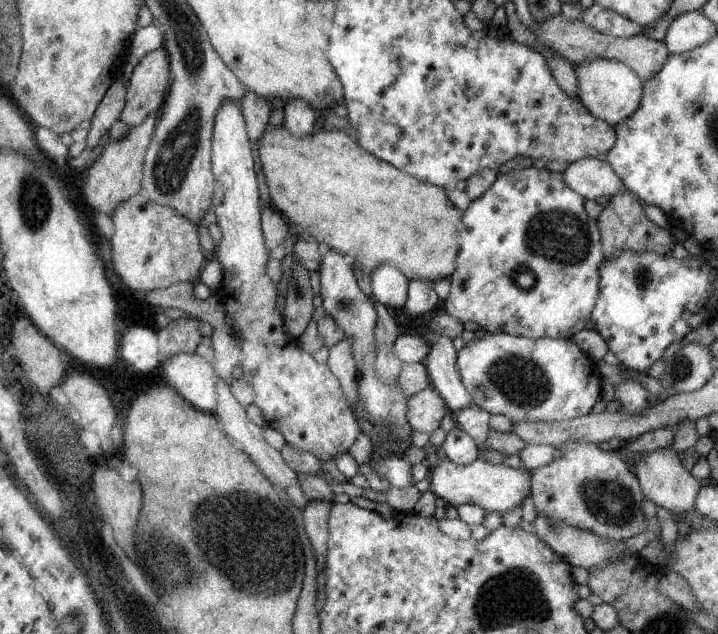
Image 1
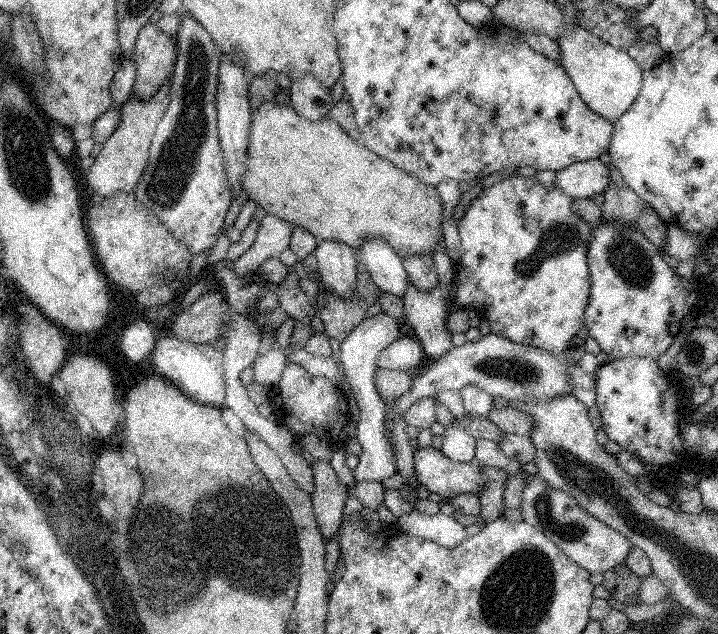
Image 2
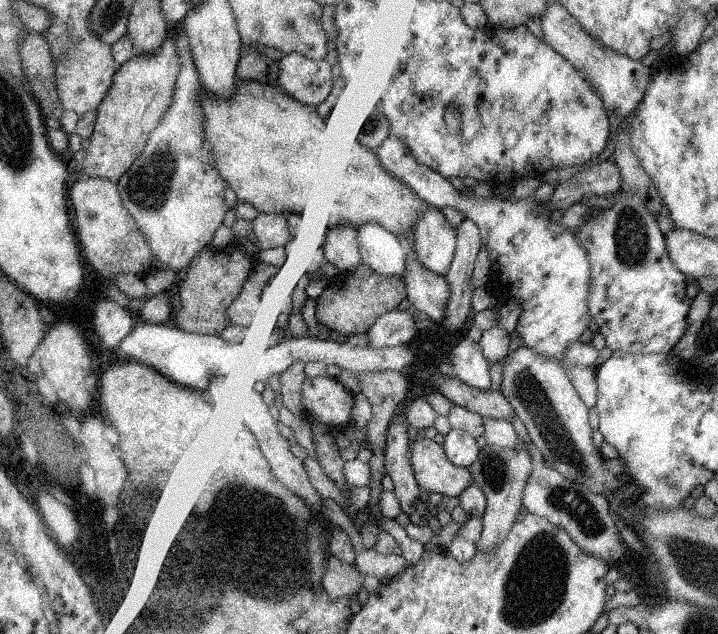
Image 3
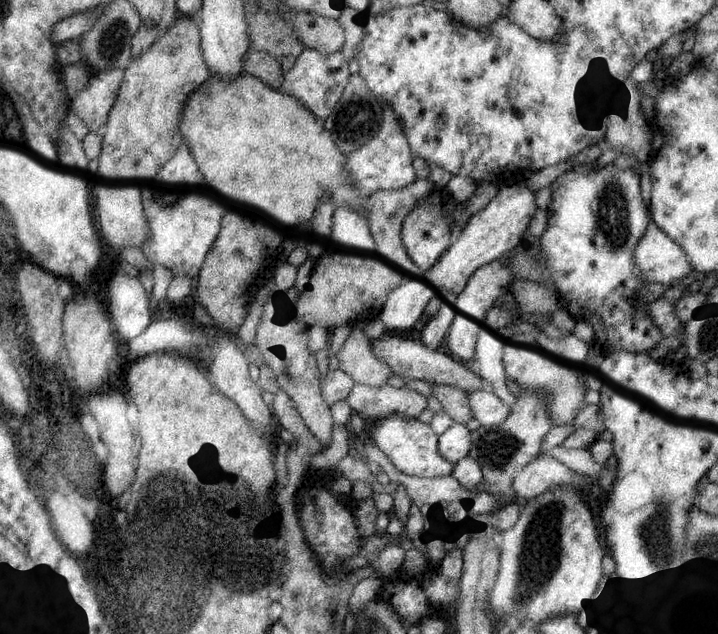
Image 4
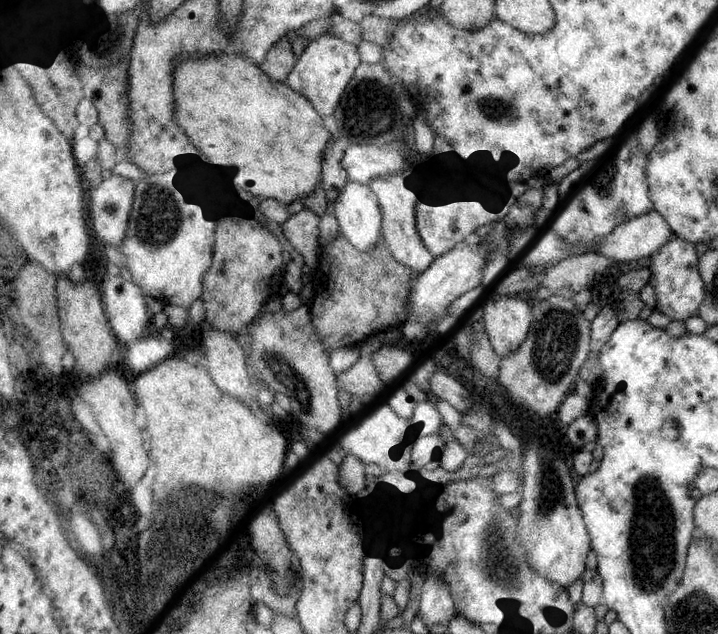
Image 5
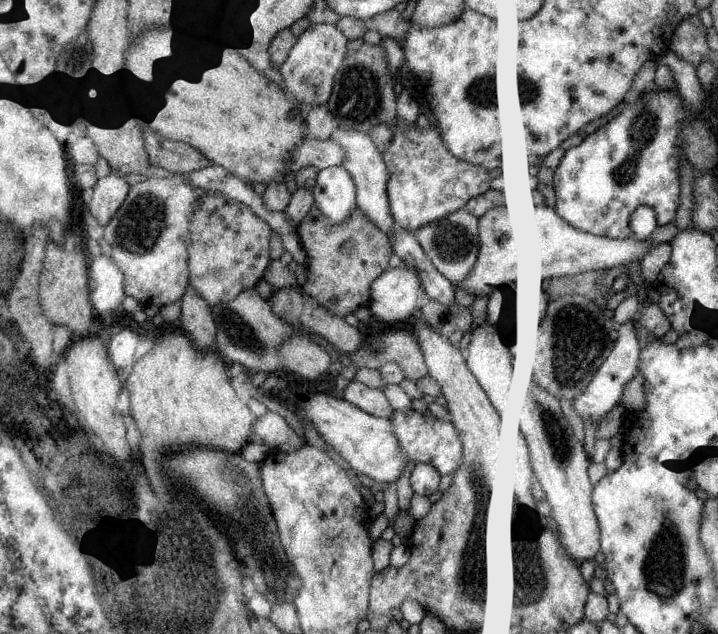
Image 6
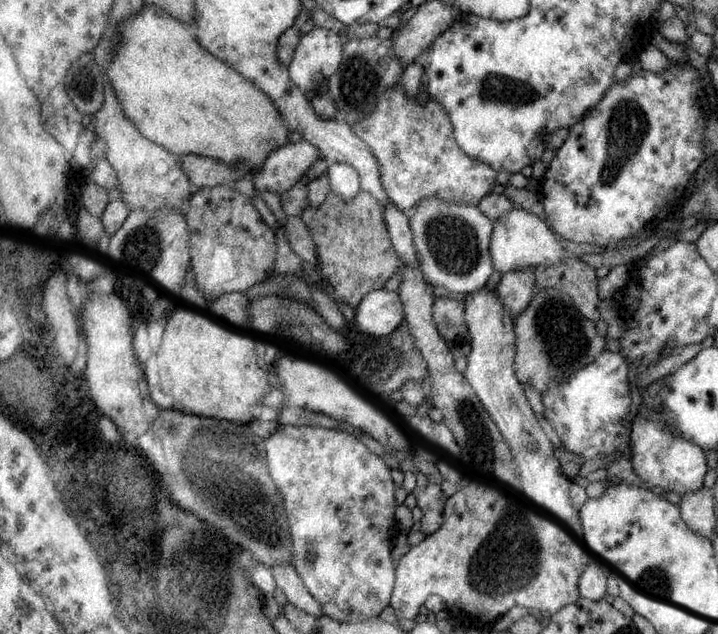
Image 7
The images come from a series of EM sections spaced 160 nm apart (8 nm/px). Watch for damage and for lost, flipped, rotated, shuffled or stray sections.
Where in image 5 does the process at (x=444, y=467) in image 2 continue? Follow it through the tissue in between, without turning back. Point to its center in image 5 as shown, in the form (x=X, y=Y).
(x=372, y=433)

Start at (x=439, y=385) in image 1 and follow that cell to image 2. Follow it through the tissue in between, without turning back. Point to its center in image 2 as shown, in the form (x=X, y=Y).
(x=427, y=311)

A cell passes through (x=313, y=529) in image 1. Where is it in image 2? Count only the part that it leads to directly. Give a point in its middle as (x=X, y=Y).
(x=329, y=504)

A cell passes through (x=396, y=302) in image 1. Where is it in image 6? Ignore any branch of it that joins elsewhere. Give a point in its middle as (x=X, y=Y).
(x=334, y=191)

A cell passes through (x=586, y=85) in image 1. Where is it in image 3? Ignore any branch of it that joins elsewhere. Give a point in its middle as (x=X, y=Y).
(x=623, y=83)

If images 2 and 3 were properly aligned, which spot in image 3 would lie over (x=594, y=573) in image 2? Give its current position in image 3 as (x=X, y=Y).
(x=601, y=576)

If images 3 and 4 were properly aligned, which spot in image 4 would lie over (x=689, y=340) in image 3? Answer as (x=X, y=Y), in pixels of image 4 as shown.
(x=674, y=353)

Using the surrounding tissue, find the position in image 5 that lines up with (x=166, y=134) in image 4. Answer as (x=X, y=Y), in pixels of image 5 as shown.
(x=175, y=123)

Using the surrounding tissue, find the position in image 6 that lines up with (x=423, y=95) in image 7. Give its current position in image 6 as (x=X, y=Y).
(x=420, y=89)

